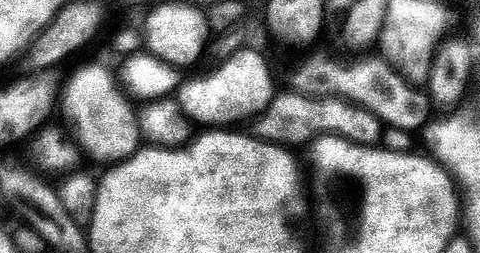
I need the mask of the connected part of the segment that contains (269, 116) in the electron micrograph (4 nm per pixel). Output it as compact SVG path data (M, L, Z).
M275 94L274 100L264 109L257 119L253 120L252 131L257 138L266 143L276 143L280 147L295 149L301 143L313 144L314 140L328 135L340 135L361 147L373 147L382 140L383 124L375 115L370 115L361 107L333 97L311 97L309 95Z

